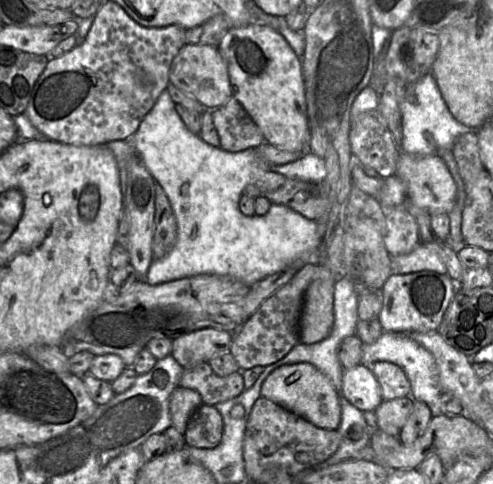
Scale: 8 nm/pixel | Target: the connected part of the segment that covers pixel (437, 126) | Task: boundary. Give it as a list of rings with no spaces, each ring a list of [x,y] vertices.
[[[432,73],[425,75],[406,89],[406,96],[400,103],[400,111],[403,126],[403,139],[400,148],[410,155],[438,155],[439,150],[451,150],[455,140],[461,135],[477,131],[453,117]]]

